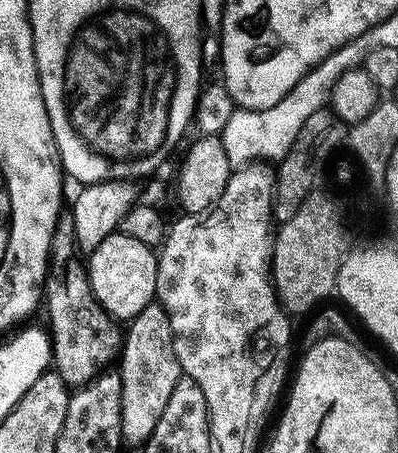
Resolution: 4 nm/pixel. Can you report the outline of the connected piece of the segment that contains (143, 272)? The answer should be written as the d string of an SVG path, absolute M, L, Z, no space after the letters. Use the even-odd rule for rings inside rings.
M118 232L106 236L98 248L94 248L86 258L88 279L96 304L110 319L130 320L142 312L156 298L156 264L158 254L153 247L141 244L130 236Z

